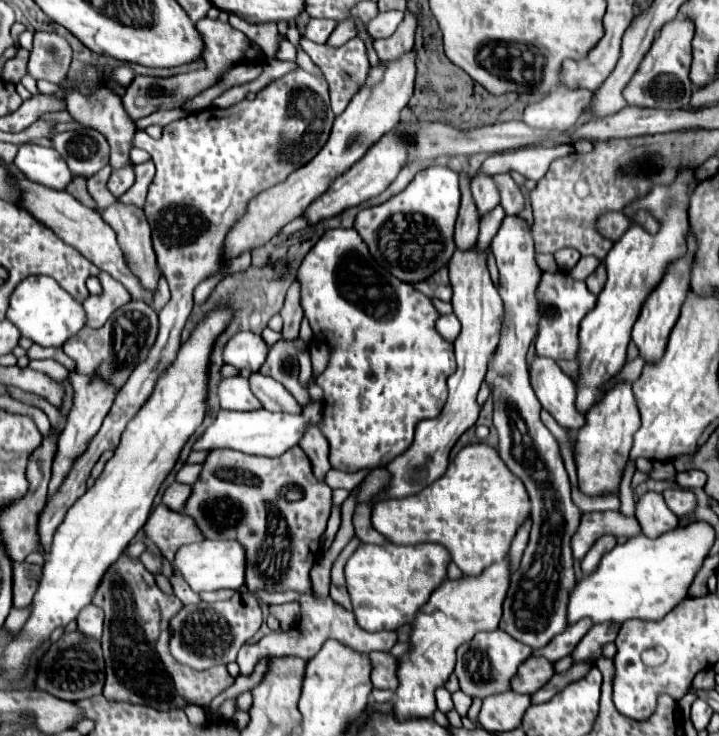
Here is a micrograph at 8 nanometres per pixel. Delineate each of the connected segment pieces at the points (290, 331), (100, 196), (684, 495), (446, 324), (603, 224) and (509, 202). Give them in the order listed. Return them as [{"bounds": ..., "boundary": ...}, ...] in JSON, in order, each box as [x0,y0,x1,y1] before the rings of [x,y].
[{"bounds":[281,283,303,341],"boundary":[[[293,283],[287,291],[287,299],[285,299],[285,305],[281,309],[281,317],[283,317],[283,339],[295,341],[299,337],[299,323],[303,319],[297,283]]]},{"bounds":[87,165,113,207],"boundary":[[[107,165],[107,167],[103,167],[99,173],[95,173],[95,175],[91,175],[89,179],[87,179],[87,189],[89,189],[89,193],[91,193],[91,197],[97,201],[97,205],[99,207],[109,207],[109,203],[113,203],[113,195],[107,191],[107,179],[109,179],[109,175],[111,175],[111,167]]]},{"bounds":[663,489,695,515],"boundary":[[[665,489],[663,491],[667,507],[675,515],[689,515],[695,509],[695,495],[689,489]]]},{"bounds":[437,315,461,341],"boundary":[[[441,315],[441,319],[437,321],[437,331],[447,341],[455,341],[457,339],[459,327],[461,327],[461,323],[459,323],[459,319],[455,315]]]},{"bounds":[597,213,633,241],"boundary":[[[605,213],[605,215],[601,215],[599,221],[597,221],[597,231],[599,231],[603,237],[607,237],[607,239],[617,241],[617,239],[627,231],[627,227],[629,227],[631,223],[633,223],[633,221],[631,221],[629,217],[625,217],[623,213]]]},{"bounds":[495,175,525,215],"boundary":[[[495,175],[495,183],[501,191],[501,207],[507,215],[519,215],[525,207],[525,197],[511,175]]]}]

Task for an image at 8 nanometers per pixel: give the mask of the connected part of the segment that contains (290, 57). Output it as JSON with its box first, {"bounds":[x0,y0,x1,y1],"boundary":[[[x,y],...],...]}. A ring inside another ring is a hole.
{"bounds":[277,39,297,61],"boundary":[[[283,39],[277,57],[279,57],[279,59],[287,59],[287,61],[295,61],[295,57],[297,57],[297,49],[295,49],[295,45],[291,45],[287,39]]]}

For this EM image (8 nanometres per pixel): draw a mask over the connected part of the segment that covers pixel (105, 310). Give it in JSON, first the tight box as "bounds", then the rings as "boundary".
{"bounds":[83,271,131,329],"boundary":[[[99,271],[97,279],[103,281],[101,295],[89,295],[83,301],[83,307],[87,311],[87,327],[93,327],[93,329],[103,327],[115,309],[131,301],[129,291],[121,283],[117,283],[113,277],[109,277],[107,273]]]}

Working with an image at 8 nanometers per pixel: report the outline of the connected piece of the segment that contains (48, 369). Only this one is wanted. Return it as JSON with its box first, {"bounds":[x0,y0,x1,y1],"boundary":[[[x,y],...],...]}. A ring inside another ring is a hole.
{"bounds":[29,359,69,379],"boundary":[[[45,359],[45,361],[31,361],[29,367],[35,369],[35,371],[39,369],[41,373],[47,373],[47,375],[53,377],[53,379],[63,379],[63,377],[69,375],[69,371],[67,371],[61,363],[53,361],[53,359]]]}

